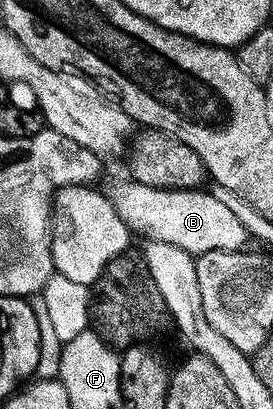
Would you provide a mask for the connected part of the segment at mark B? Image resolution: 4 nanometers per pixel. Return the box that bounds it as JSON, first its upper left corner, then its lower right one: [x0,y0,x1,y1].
[111,182,247,256]

